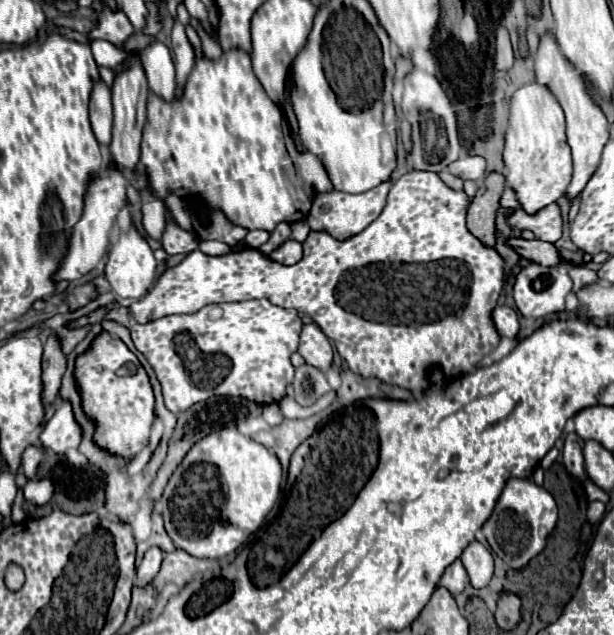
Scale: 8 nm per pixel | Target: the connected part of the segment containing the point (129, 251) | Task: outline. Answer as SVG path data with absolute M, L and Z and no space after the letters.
M131 227L109 249L109 261L107 261L107 267L105 267L105 279L109 281L111 289L115 289L115 293L121 299L143 299L149 293L149 289L153 287L155 277L157 277L157 261L153 257L153 251L147 245L147 241L137 233L137 229Z

